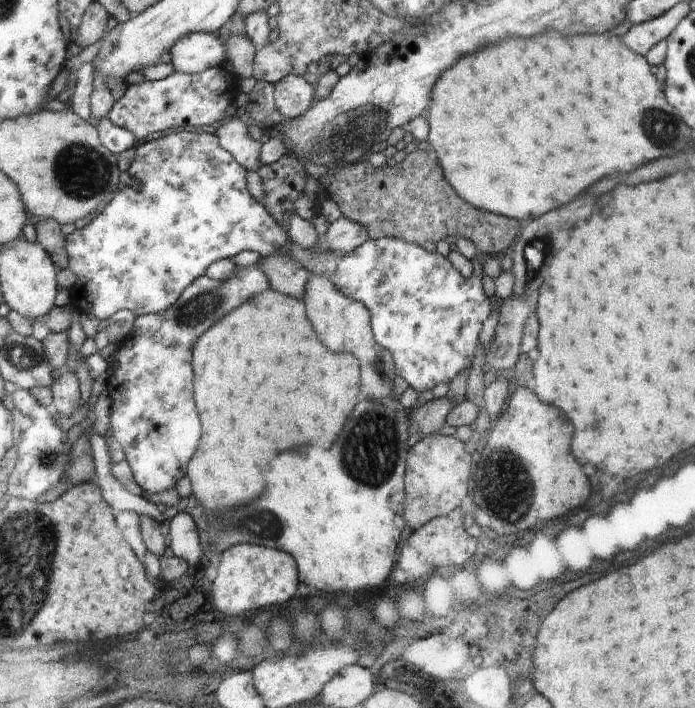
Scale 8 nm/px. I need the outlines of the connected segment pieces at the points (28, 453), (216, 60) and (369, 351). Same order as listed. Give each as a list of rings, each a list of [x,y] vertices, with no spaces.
[[[18,388],[11,394],[14,410],[26,415],[29,419],[29,428],[22,433],[18,448],[18,460],[14,470],[8,476],[6,498],[15,497],[27,500],[36,500],[38,496],[54,488],[69,470],[73,456],[70,456],[70,442],[64,430],[56,424],[52,407],[47,407],[40,400],[34,398],[29,391]]]
[[[194,32],[180,40],[169,52],[172,56],[172,66],[179,72],[189,74],[201,74],[202,70],[209,70],[220,66],[220,62],[224,60],[224,48],[218,42],[218,38],[214,34],[206,34],[206,32]]]
[[[311,276],[304,292],[305,308],[308,310],[314,328],[318,328],[318,336],[322,336],[322,344],[330,350],[350,352],[358,356],[362,362],[362,386],[366,388],[370,398],[380,402],[382,398],[394,399],[394,383],[396,382],[396,362],[388,349],[377,344],[373,334],[372,314],[361,301],[345,296],[328,276]]]

